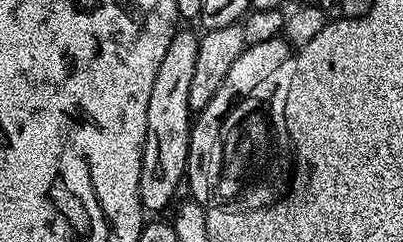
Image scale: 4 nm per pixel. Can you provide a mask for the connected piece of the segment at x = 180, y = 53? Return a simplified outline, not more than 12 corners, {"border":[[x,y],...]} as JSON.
{"border":[[180,28],[149,95],[139,198],[163,209],[187,176],[199,37]]}

